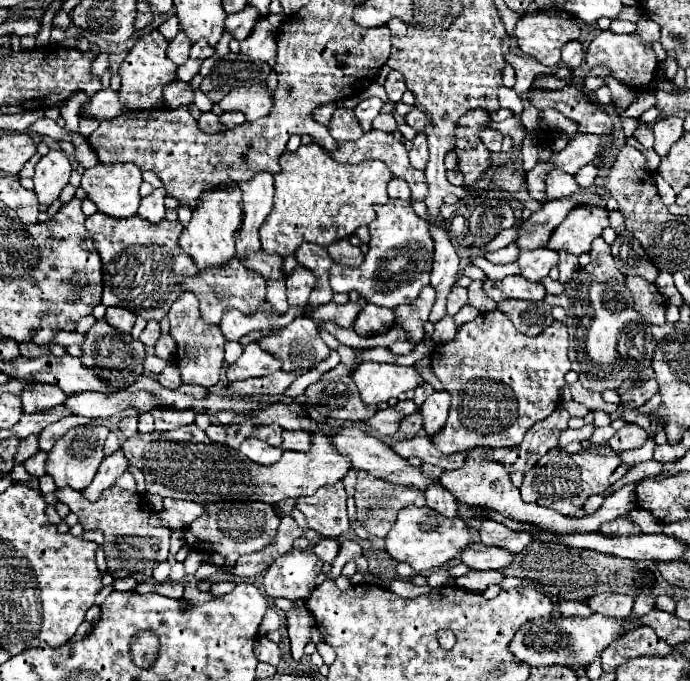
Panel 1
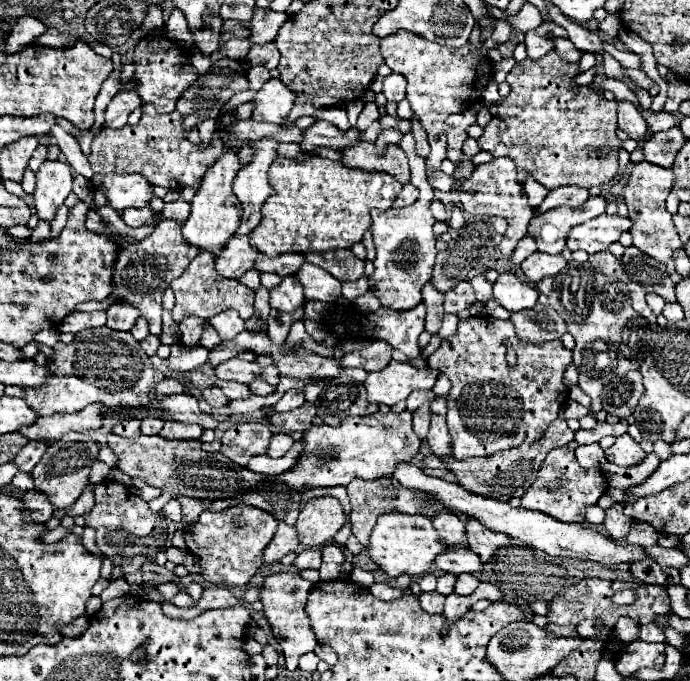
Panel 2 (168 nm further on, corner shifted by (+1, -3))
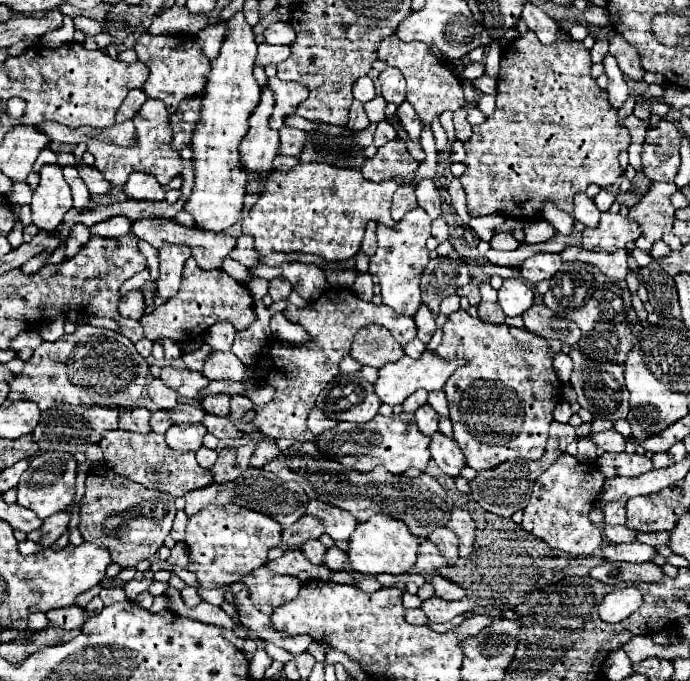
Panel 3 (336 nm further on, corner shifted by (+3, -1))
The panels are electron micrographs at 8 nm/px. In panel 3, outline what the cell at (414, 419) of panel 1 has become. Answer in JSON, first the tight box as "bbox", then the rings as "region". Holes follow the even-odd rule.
{"bbox":[415,406,439,436],"region":[[[421,406],[417,412],[415,412],[415,418],[417,418],[417,424],[419,424],[419,430],[427,436],[433,436],[437,432],[437,424],[439,424],[439,414],[429,406]]]}

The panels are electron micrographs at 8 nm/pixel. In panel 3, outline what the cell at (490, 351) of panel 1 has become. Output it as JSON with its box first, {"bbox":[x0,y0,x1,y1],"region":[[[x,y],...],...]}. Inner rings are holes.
{"bbox":[435,310,561,472],"region":[[[459,310],[453,312],[443,324],[443,342],[435,352],[445,360],[467,360],[467,366],[455,370],[443,388],[449,400],[449,418],[453,424],[455,442],[467,458],[467,466],[481,472],[519,458],[525,458],[529,462],[539,460],[545,452],[545,444],[549,438],[553,408],[561,400],[561,382],[553,370],[553,362],[549,358],[551,348],[547,346],[547,342],[527,330],[511,328],[507,324],[487,324],[479,318],[469,316],[465,310]]]}

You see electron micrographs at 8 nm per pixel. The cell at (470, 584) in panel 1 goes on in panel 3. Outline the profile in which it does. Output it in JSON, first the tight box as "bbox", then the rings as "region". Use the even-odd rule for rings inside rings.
{"bbox":[429,574,467,600],"region":[[[433,574],[429,582],[433,584],[435,596],[439,596],[439,598],[443,598],[443,600],[461,600],[461,598],[467,594],[461,586],[457,586],[457,584],[445,580],[445,578],[439,576],[439,574]]]}

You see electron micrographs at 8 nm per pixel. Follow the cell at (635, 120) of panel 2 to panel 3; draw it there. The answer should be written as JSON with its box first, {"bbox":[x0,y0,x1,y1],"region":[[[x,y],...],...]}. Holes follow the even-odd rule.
{"bbox":[603,54,629,108],"region":[[[607,54],[605,60],[603,60],[603,66],[605,66],[605,74],[609,78],[607,82],[607,96],[609,96],[609,102],[613,108],[621,108],[621,104],[627,100],[629,96],[629,88],[627,88],[627,80],[623,76],[623,72],[619,70],[617,66],[617,60]]]}

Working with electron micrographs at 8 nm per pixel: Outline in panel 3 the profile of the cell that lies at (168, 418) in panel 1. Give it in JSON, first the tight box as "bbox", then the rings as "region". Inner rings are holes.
{"bbox":[165,424,207,452],"region":[[[173,424],[165,438],[173,450],[191,450],[197,452],[201,448],[201,440],[207,434],[203,424]]]}

